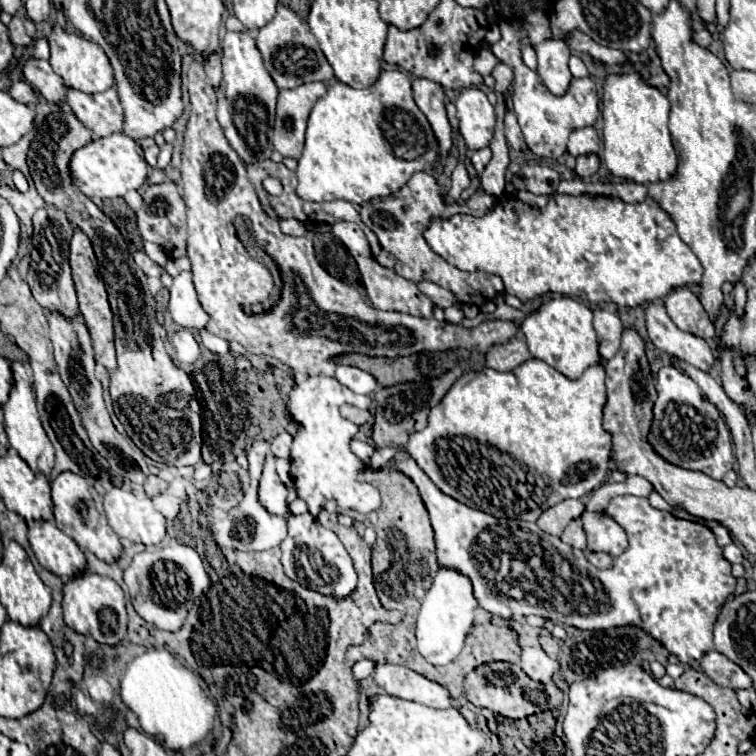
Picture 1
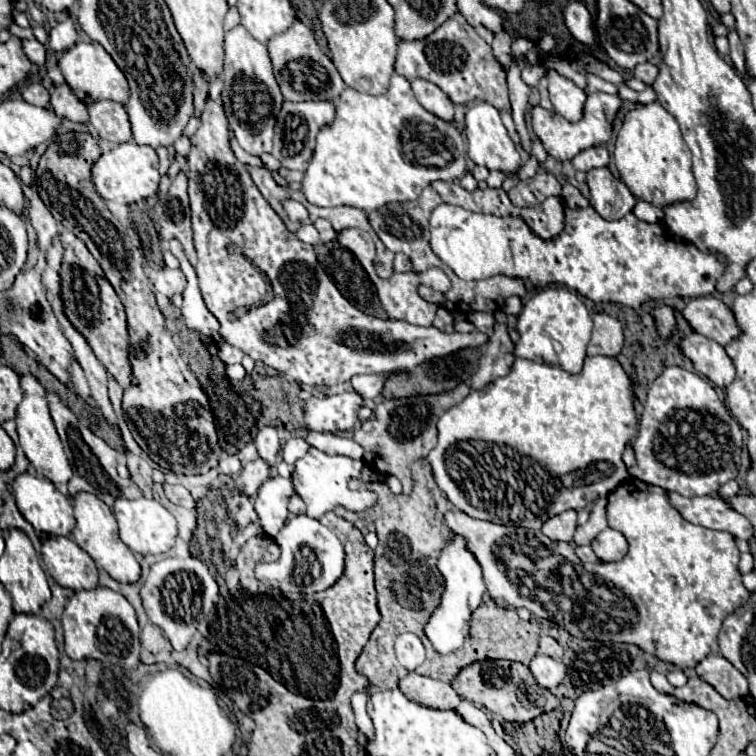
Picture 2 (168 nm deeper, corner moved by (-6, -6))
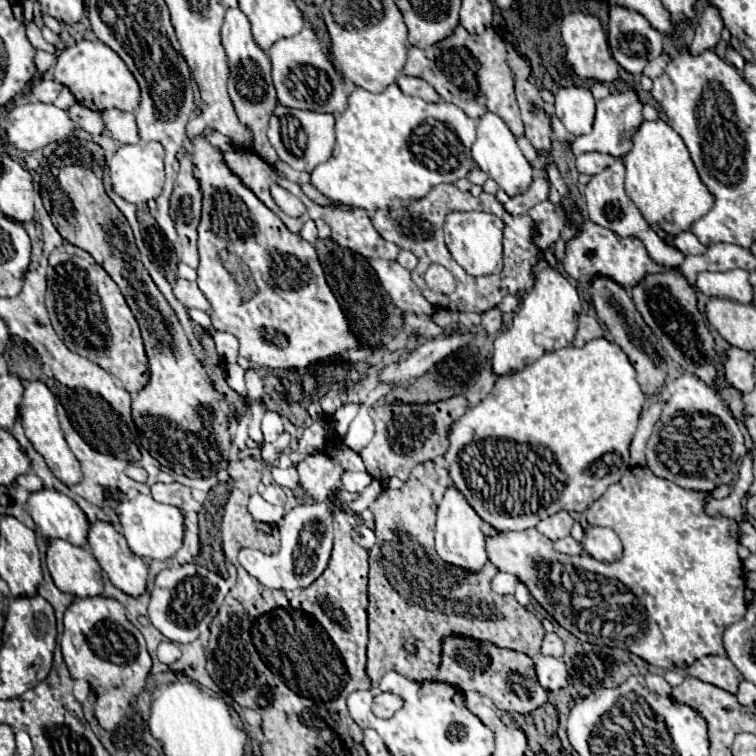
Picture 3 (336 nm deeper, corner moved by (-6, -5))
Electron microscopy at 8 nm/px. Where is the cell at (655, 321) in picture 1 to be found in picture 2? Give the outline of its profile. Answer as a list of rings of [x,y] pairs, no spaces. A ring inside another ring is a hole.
[[[690,334],[682,342],[682,352],[692,360],[696,372],[706,376],[716,386],[726,388],[736,378],[736,368],[732,358],[726,354],[724,346],[718,342],[702,336],[702,334]]]

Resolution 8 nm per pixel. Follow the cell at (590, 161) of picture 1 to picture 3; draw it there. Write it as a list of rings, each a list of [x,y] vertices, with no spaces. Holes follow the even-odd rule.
[[[616,161],[612,167],[608,167],[608,169],[604,169],[602,173],[594,175],[594,177],[590,179],[590,183],[586,185],[584,195],[586,195],[586,203],[588,203],[588,215],[590,215],[590,219],[592,219],[594,223],[598,223],[598,225],[602,225],[602,227],[606,227],[606,229],[612,229],[614,233],[618,233],[618,235],[622,235],[622,237],[630,237],[630,235],[638,237],[638,239],[646,245],[650,257],[652,257],[656,263],[660,263],[660,265],[674,267],[674,265],[680,265],[680,263],[682,263],[684,255],[682,255],[678,249],[668,247],[668,245],[656,235],[656,231],[644,221],[644,217],[642,217],[642,213],[638,211],[638,207],[634,205],[634,201],[630,201],[630,197],[624,193],[624,165],[622,165],[622,161]]]

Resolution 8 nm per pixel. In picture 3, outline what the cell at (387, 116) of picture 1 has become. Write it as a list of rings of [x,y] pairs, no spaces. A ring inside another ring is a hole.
[[[396,83],[384,93],[354,87],[346,111],[336,115],[336,145],[332,157],[310,173],[310,181],[330,201],[376,211],[390,205],[394,199],[422,199],[434,185],[464,179],[472,169],[470,147],[474,139],[476,121],[452,103],[426,103],[420,97],[404,95]]]

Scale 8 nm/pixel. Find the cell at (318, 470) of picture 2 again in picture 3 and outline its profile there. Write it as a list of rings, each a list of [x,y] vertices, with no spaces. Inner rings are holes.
[[[308,455],[296,465],[300,475],[300,487],[314,501],[322,503],[342,489],[344,467],[328,455]]]

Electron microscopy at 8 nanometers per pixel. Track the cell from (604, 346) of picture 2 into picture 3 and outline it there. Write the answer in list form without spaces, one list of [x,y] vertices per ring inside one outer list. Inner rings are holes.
[[[582,313],[582,315],[580,315],[580,327],[578,327],[578,335],[576,335],[576,339],[574,339],[574,345],[576,345],[576,347],[582,347],[582,345],[586,345],[588,341],[598,339],[598,337],[604,337],[602,325],[598,323],[596,317]]]

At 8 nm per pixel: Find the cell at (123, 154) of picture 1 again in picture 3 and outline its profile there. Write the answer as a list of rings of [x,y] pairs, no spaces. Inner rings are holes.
[[[136,143],[136,145],[122,145],[112,159],[108,161],[110,167],[110,181],[114,187],[114,193],[118,193],[122,199],[130,203],[146,203],[150,199],[156,199],[162,193],[164,187],[164,149],[160,143]]]

